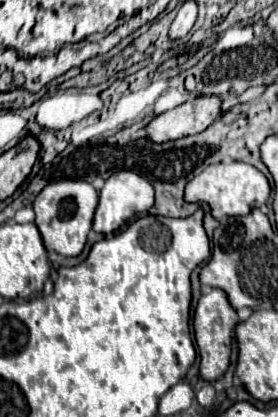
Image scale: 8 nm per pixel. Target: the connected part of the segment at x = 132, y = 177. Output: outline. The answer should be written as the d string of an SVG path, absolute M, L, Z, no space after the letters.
M118 171L110 175L100 191L100 201L94 213L96 233L116 233L136 213L154 205L154 187L134 171Z

